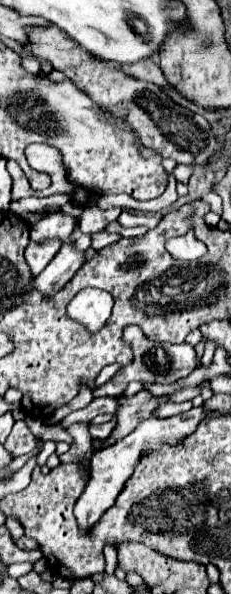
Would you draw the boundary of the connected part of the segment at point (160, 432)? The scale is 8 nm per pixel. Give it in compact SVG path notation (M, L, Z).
M202 406L193 407L191 411L175 415L175 417L165 417L165 419L149 417L145 421L141 421L139 427L131 435L121 439L119 443L115 443L103 451L97 451L91 459L91 477L89 477L81 497L75 503L75 519L79 523L79 529L83 533L89 533L91 527L101 519L101 515L115 503L117 493L125 487L125 481L131 477L131 473L137 467L143 453L147 453L149 449L157 449L161 443L175 443L177 439L191 435L203 417L205 417L205 413L203 413Z

